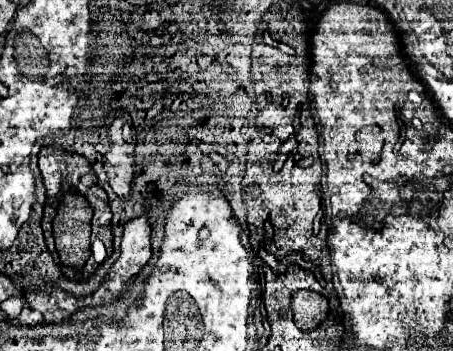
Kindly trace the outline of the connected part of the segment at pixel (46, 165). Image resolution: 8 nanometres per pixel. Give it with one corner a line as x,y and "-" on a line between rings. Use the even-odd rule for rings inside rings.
41,147
39,151
39,169
43,175
43,185
47,189
45,211
53,211
51,233
55,237
55,247
61,255
63,265
83,267
91,255
91,240
99,238
107,249
107,255
113,251
113,236
111,231
112,213
109,208
93,216
93,205
107,203
107,193
97,181
97,175
91,163
73,151
63,147
-
92,219
92,221
91,221
-
91,235
91,239
89,239

